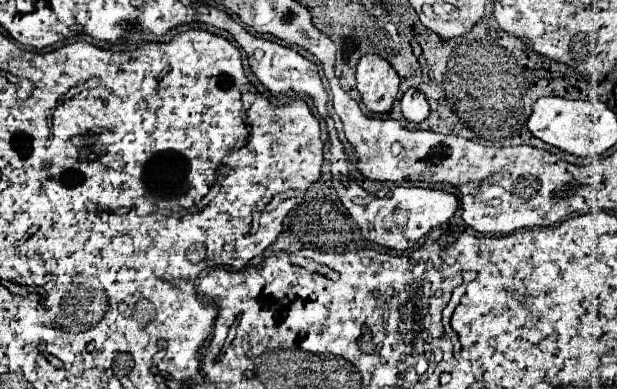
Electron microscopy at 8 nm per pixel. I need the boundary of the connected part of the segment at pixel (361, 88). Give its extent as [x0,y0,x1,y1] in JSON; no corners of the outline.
[357,55,399,113]

